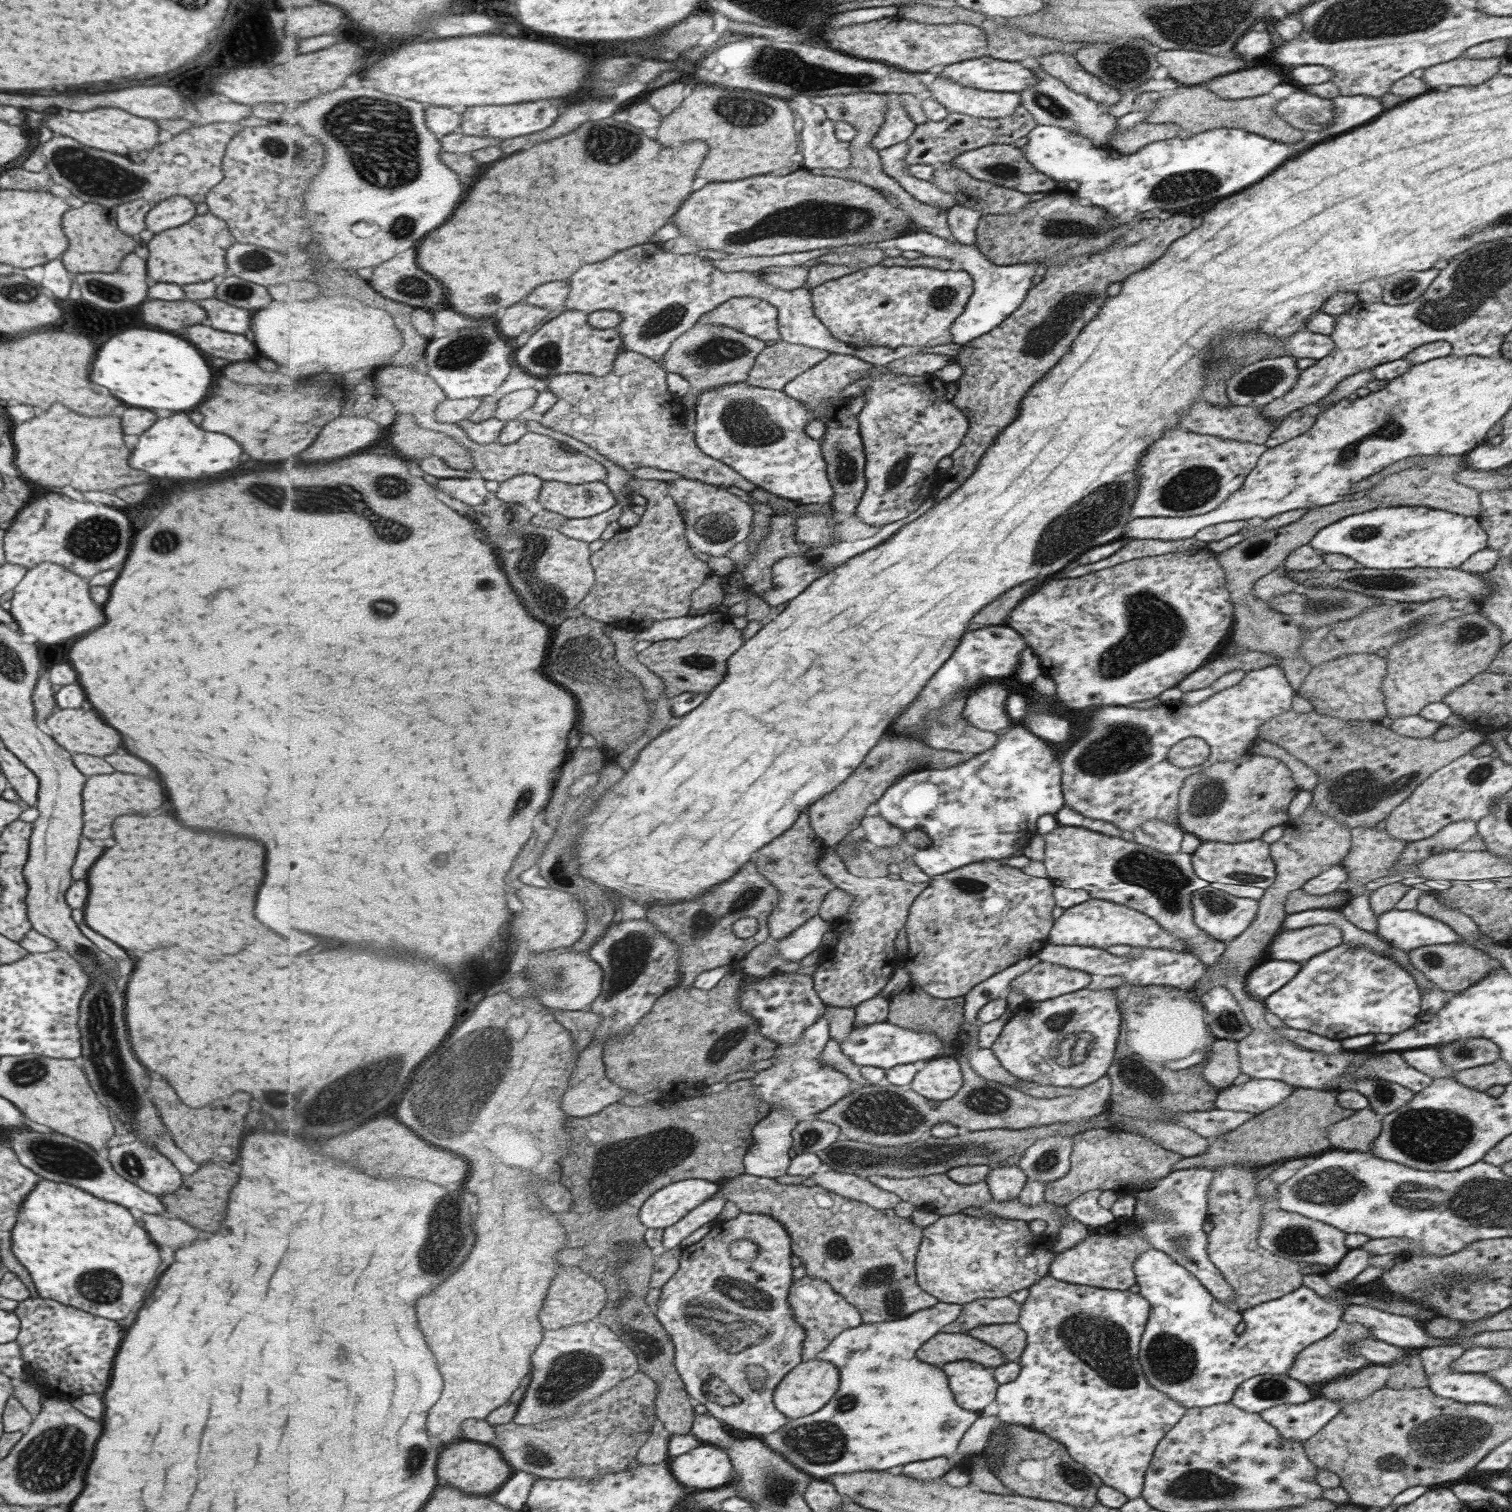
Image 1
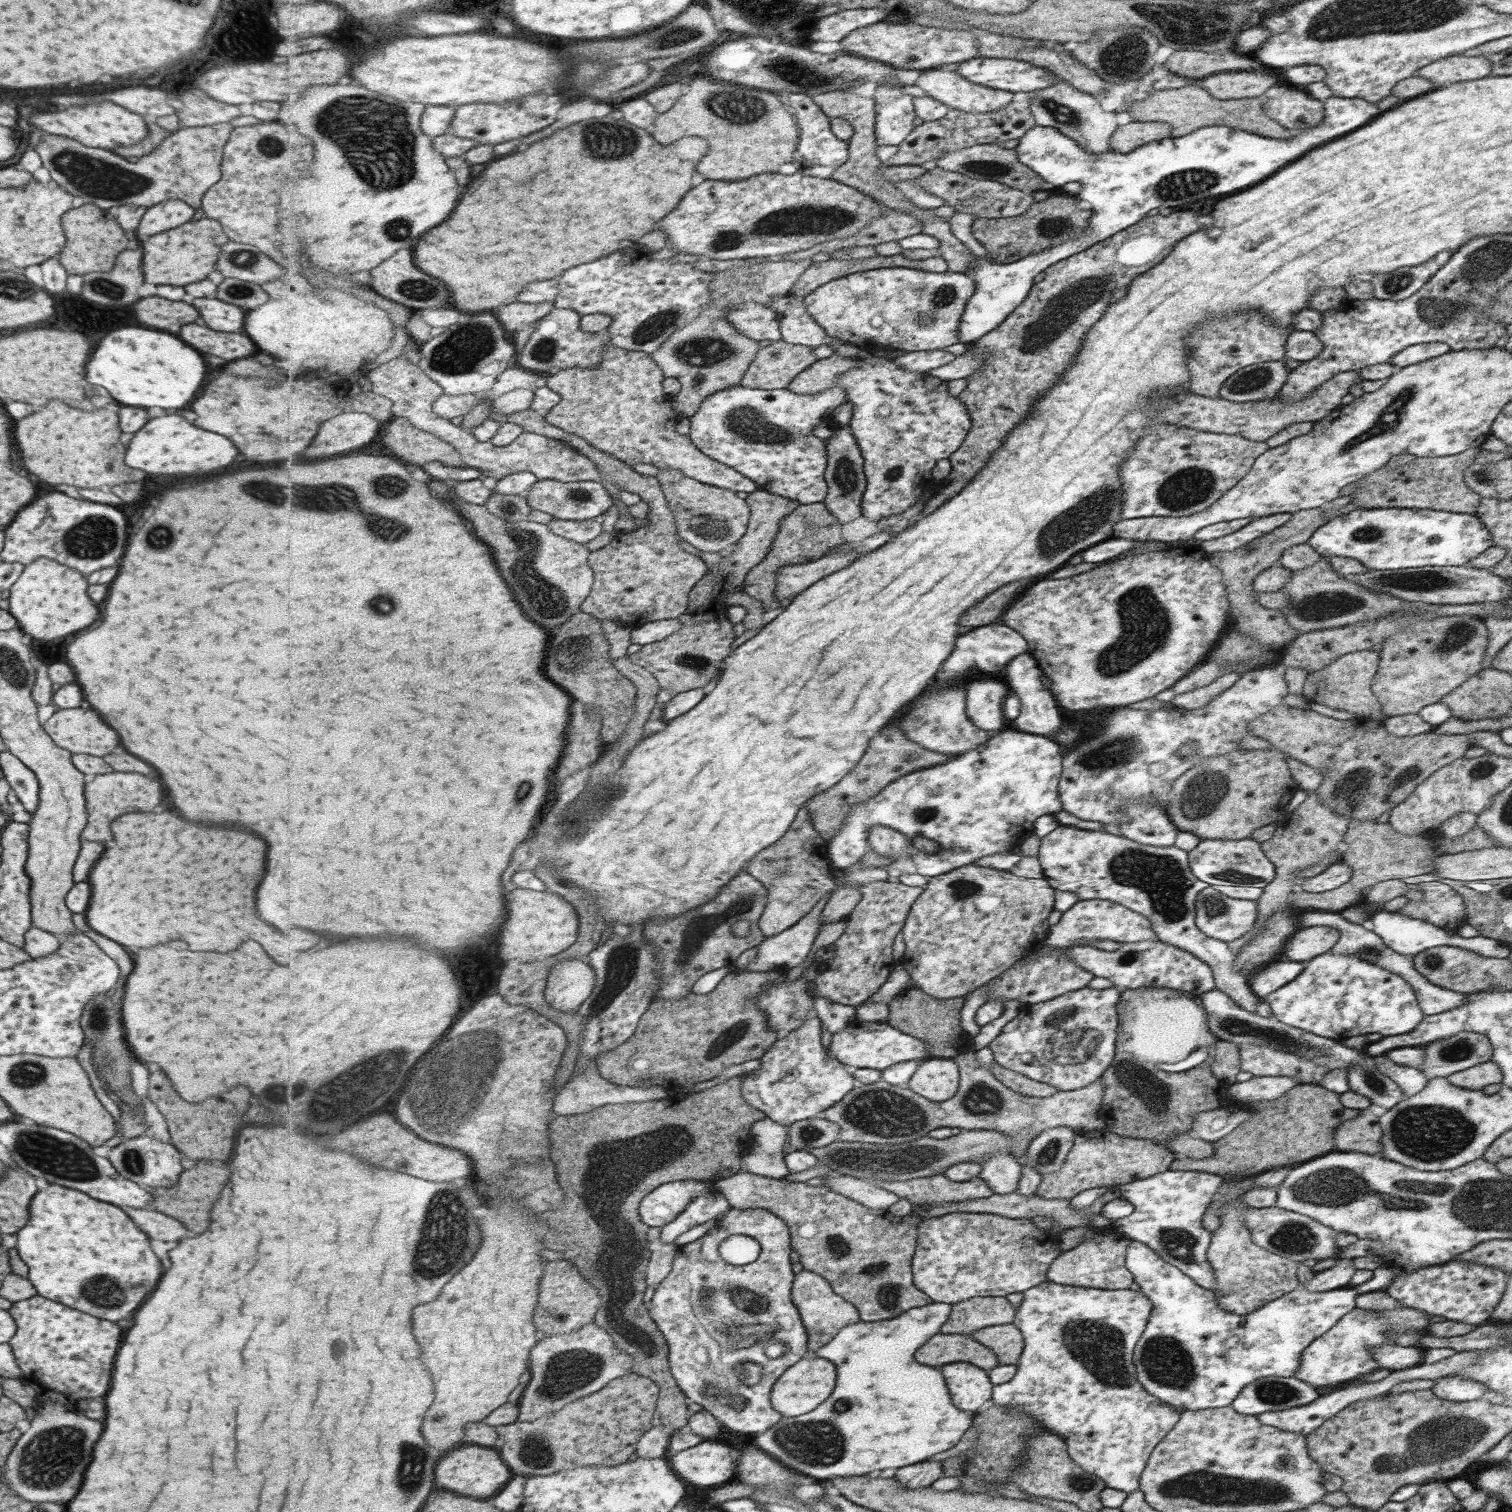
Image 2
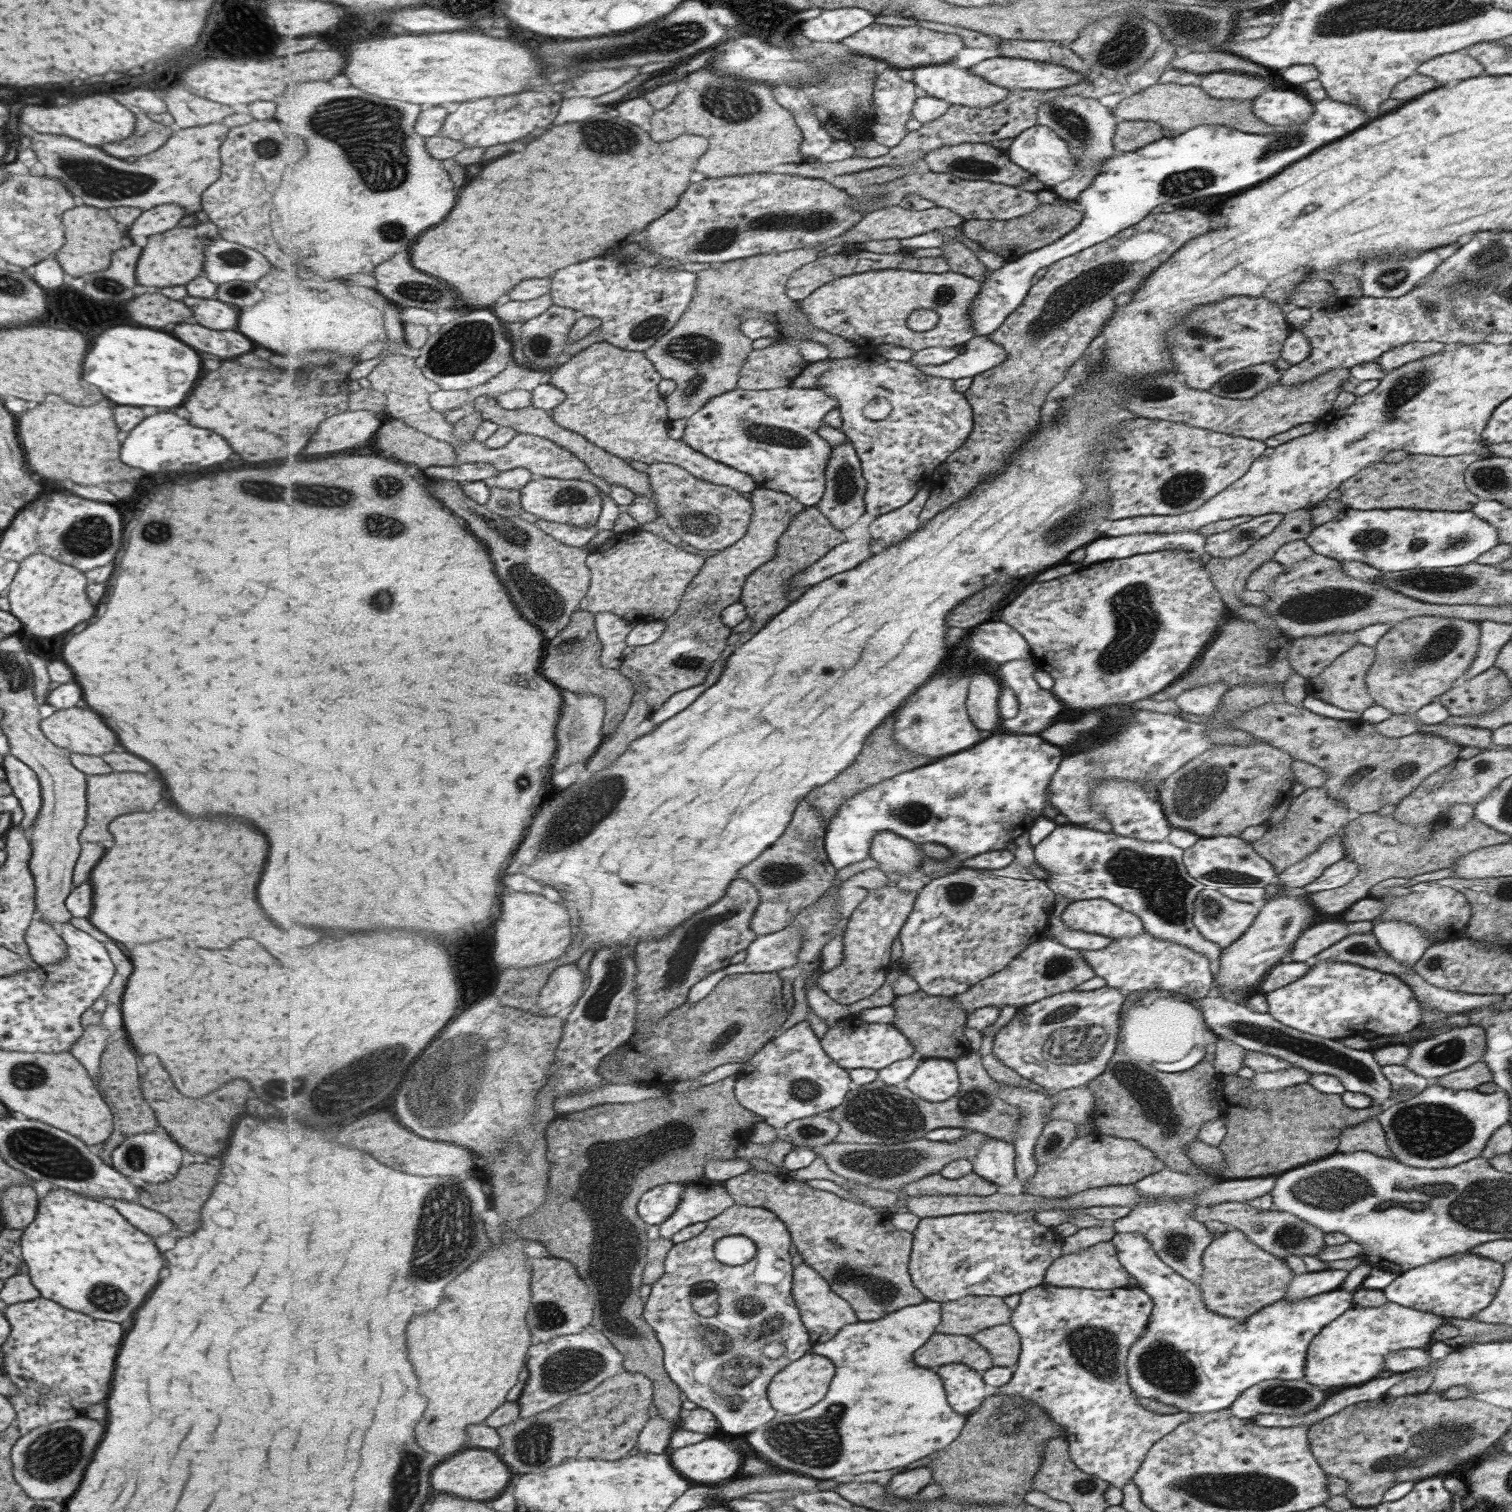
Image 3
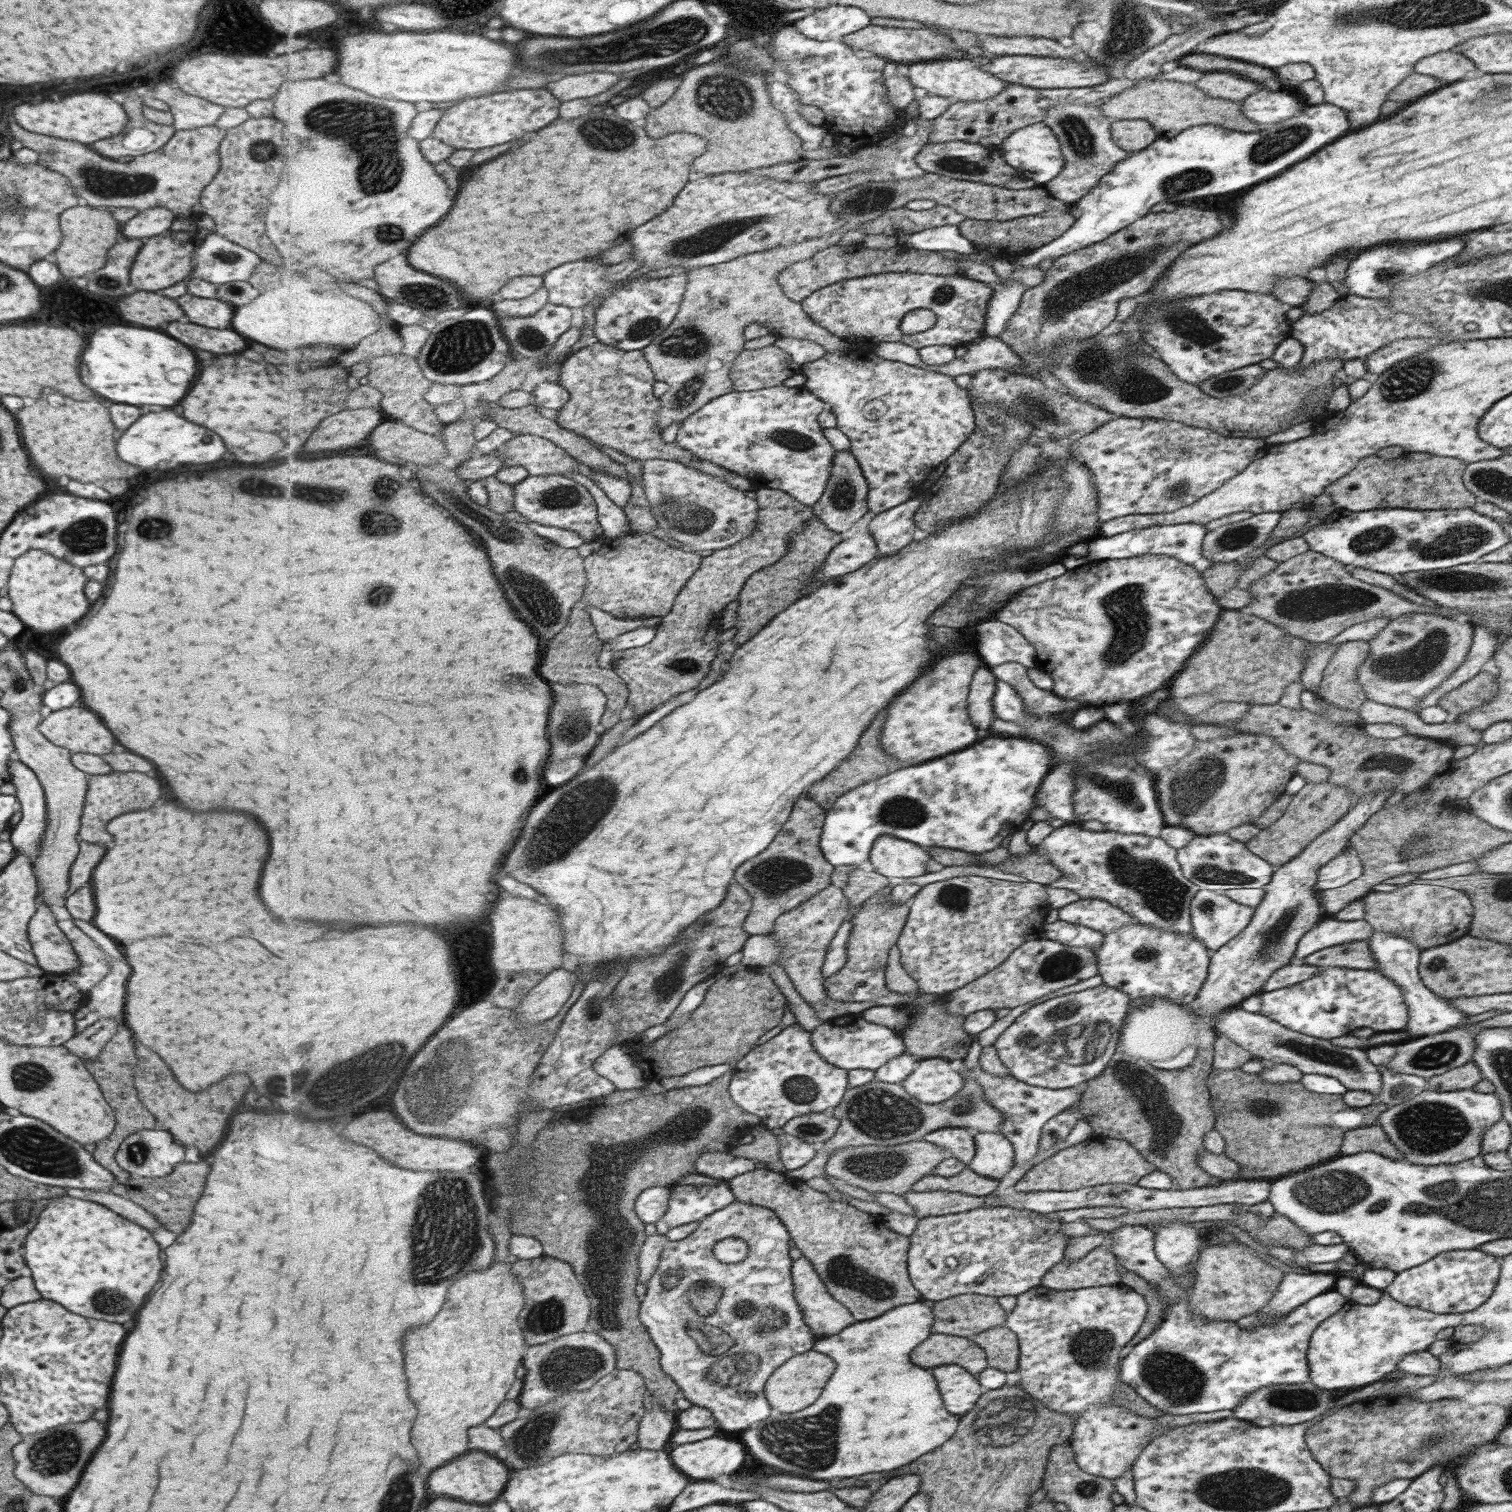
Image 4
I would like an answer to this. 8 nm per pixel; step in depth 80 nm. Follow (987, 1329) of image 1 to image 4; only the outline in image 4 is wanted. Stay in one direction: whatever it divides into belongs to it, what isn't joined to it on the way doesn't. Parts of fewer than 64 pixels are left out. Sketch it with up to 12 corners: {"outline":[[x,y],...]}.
{"outline":[[1003,1325],[971,1339],[989,1367],[1006,1373],[1019,1366],[1019,1340]]}

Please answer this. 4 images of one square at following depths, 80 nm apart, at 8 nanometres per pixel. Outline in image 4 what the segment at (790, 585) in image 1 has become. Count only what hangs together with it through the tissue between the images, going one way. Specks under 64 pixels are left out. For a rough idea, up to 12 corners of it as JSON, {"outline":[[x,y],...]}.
{"outline":[[865,528],[829,553],[816,580],[857,572],[877,559]]}

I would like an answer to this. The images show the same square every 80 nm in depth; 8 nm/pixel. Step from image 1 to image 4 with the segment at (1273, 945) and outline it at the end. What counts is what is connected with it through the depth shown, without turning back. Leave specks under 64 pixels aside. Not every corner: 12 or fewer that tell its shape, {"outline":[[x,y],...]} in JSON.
{"outline":[[1365,919],[1316,923],[1299,940],[1293,959],[1322,948],[1368,939]]}

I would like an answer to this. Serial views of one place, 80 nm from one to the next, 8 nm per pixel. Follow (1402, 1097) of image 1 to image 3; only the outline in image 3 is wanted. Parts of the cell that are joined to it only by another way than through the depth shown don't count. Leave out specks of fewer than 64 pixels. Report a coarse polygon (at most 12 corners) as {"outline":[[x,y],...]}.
{"outline":[[1223,997],[1197,1003],[1219,1039],[1389,1100],[1371,1051],[1289,1028]]}

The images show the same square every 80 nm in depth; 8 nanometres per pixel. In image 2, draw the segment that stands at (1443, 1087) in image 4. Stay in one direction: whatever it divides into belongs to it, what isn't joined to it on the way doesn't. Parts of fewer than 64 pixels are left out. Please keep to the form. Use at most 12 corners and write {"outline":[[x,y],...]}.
{"outline":[[1486,1061],[1445,1078],[1473,1091],[1501,1083],[1497,1064]]}

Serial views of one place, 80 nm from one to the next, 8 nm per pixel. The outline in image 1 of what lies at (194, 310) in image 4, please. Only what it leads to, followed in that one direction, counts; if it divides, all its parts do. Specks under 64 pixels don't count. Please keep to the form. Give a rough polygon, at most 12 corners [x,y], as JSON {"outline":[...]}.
{"outline":[[199,300],[209,326],[245,334],[251,314],[221,300]]}

